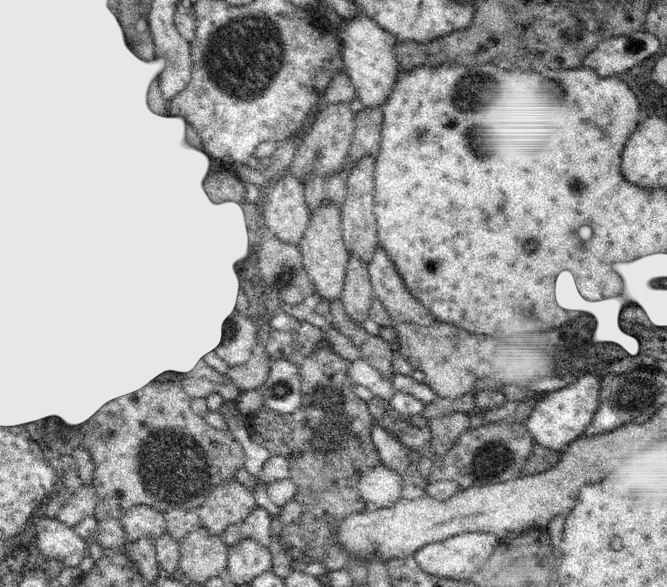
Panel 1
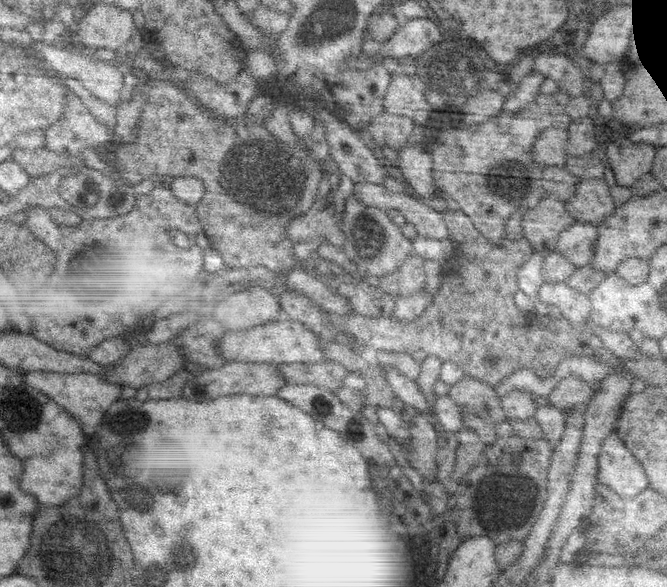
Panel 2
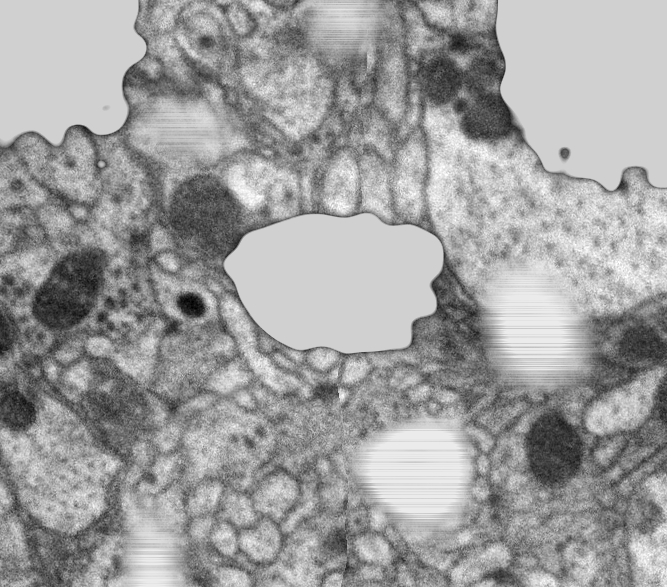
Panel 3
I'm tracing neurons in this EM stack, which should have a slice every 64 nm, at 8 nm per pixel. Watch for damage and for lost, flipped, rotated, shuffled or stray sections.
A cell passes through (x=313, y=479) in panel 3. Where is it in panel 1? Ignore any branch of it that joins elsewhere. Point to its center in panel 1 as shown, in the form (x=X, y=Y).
(x=245, y=560)

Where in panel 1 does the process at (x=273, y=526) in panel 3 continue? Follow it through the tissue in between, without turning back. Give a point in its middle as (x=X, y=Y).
(x=202, y=557)

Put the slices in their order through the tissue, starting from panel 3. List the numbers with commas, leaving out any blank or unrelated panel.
3, 2, 1

